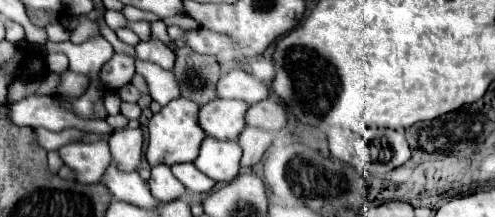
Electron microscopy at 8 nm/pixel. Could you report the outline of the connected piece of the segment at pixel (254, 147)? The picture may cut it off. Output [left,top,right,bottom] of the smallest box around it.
[238,126,272,166]

